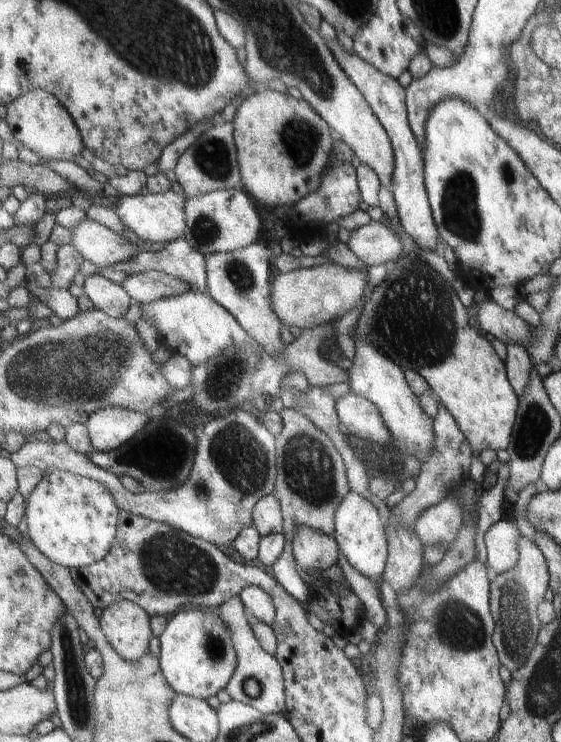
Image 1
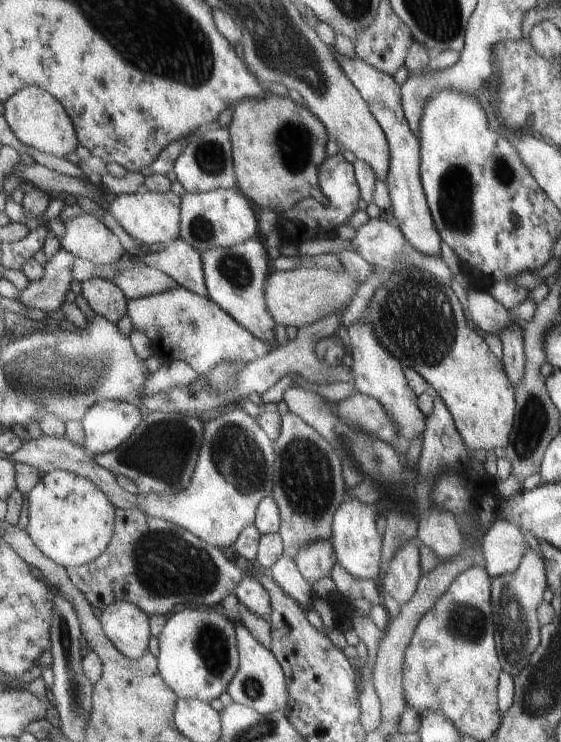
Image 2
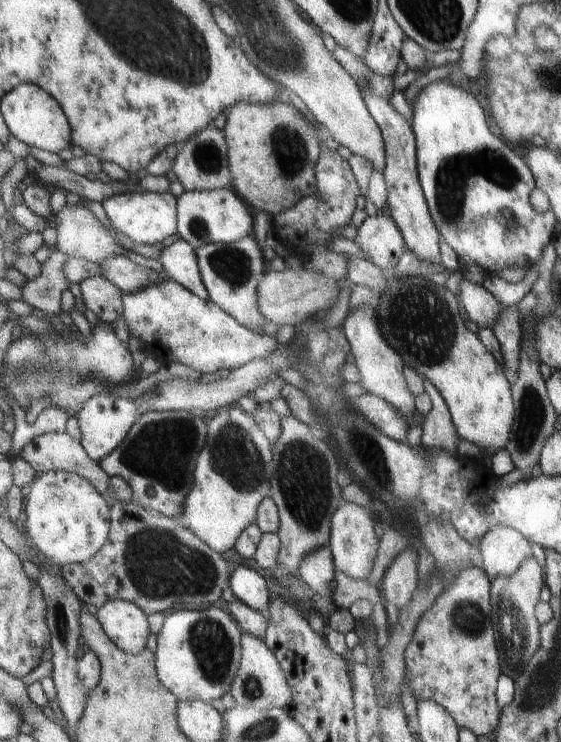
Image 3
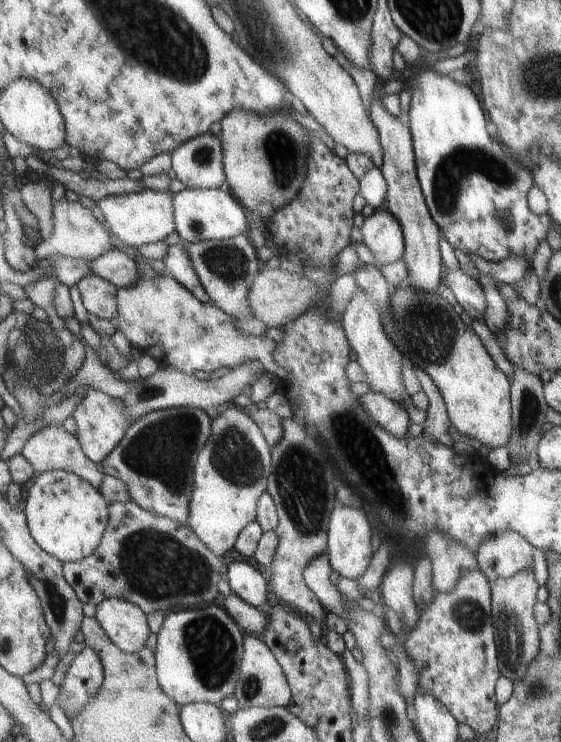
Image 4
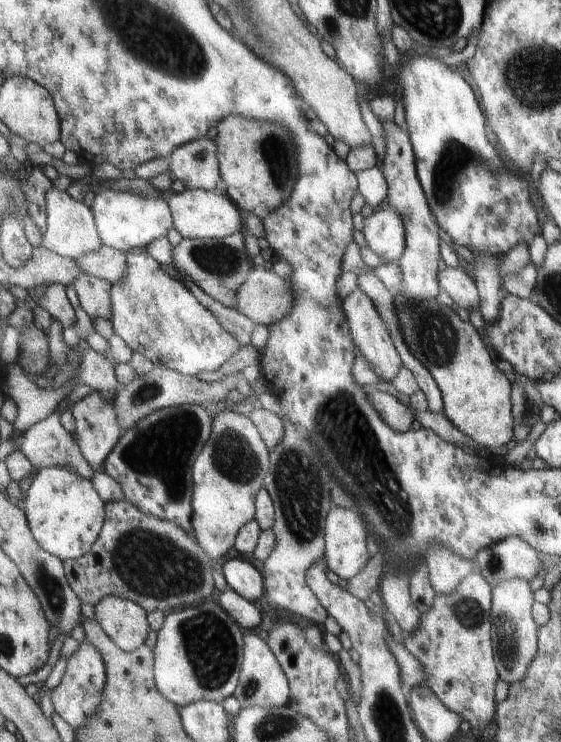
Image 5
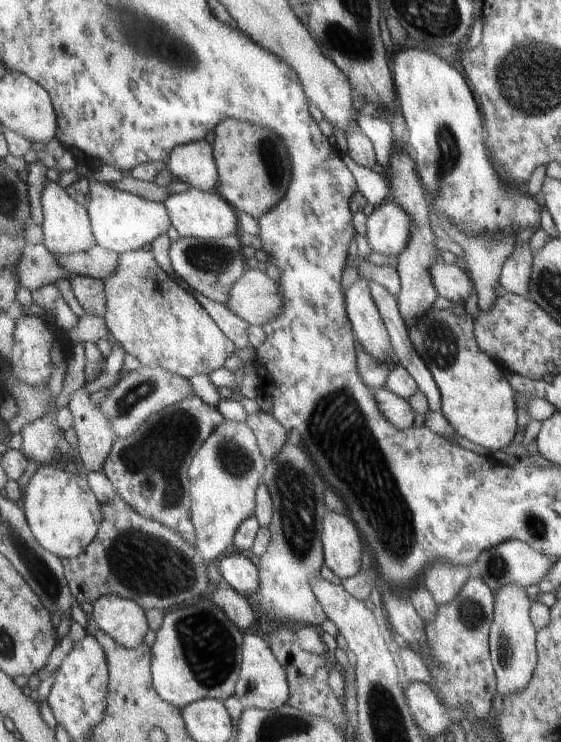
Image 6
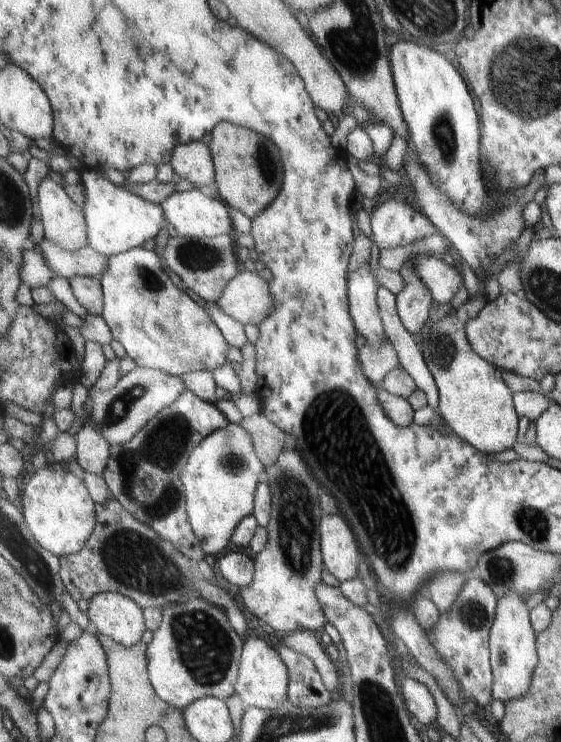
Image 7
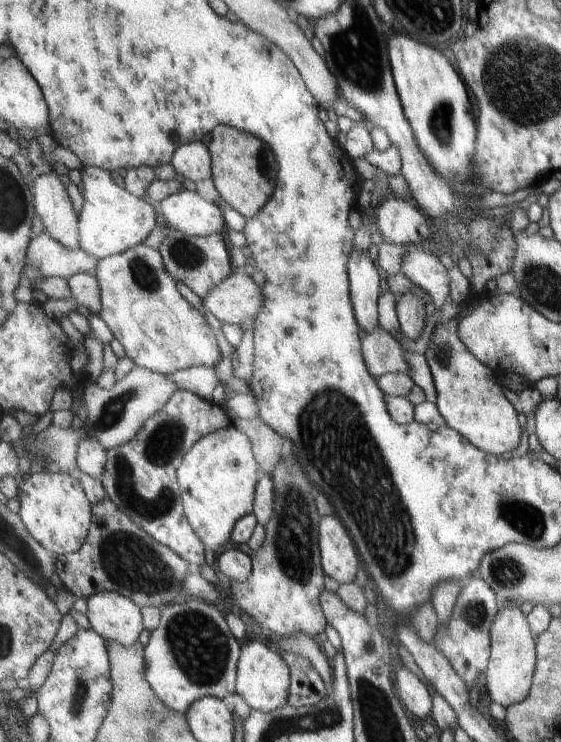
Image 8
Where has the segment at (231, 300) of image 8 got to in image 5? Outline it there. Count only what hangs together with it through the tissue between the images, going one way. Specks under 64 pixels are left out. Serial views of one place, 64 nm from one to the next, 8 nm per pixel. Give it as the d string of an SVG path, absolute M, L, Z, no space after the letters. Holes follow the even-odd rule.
M254 267L241 286L241 304L237 310L256 324L273 326L287 318L296 305L291 280L277 276L272 269Z

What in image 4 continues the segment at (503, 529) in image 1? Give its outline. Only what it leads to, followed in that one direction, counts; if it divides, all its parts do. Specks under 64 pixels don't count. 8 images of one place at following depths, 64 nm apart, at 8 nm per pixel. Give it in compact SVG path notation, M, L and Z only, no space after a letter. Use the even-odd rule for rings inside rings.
M513 531L496 532L483 541L476 557L480 569L492 584L498 578L512 577L521 570L531 570L533 546Z

